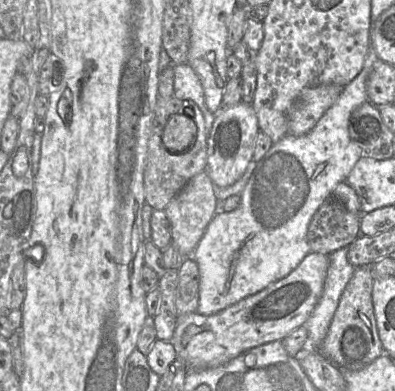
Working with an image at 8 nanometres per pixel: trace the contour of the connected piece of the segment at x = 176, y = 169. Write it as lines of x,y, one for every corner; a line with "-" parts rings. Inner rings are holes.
158,95
153,123
148,140
148,152
144,168
145,203
156,210
164,210
168,203
183,187
200,172
207,171
207,131
202,112
192,100
180,100
172,96
161,98
-
173,114
191,118
197,127
197,138
192,148
184,153
171,153
162,142
164,127

